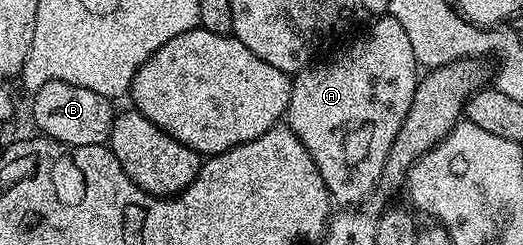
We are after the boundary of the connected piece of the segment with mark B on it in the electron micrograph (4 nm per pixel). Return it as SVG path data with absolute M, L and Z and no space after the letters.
M51 80L43 88L32 91L33 122L47 138L62 142L64 146L103 146L111 136L115 117L114 103L91 92L91 88L79 88L63 80Z

